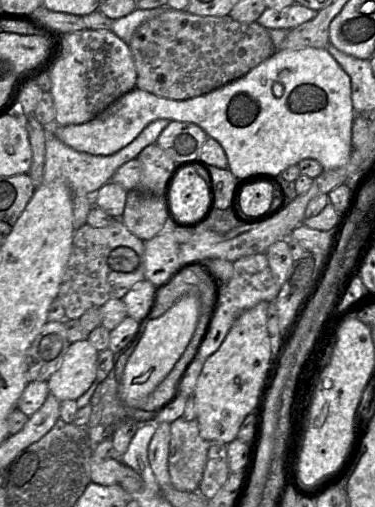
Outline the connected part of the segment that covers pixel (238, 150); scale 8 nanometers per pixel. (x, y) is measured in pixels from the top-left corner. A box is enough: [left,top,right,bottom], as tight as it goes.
[52,48,356,178]

